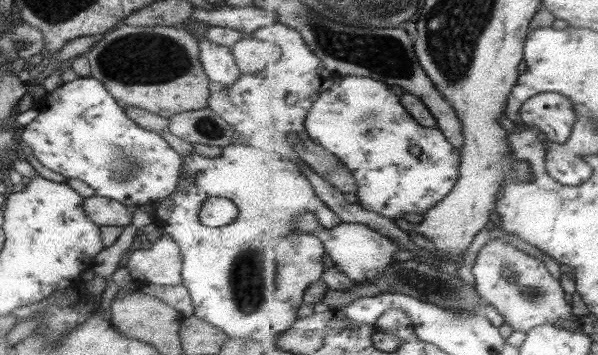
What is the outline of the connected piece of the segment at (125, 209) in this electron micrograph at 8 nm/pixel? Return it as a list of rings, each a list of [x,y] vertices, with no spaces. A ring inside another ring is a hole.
[[[91,196],[83,200],[86,216],[95,225],[116,226],[121,229],[131,224],[132,208],[107,197]]]

